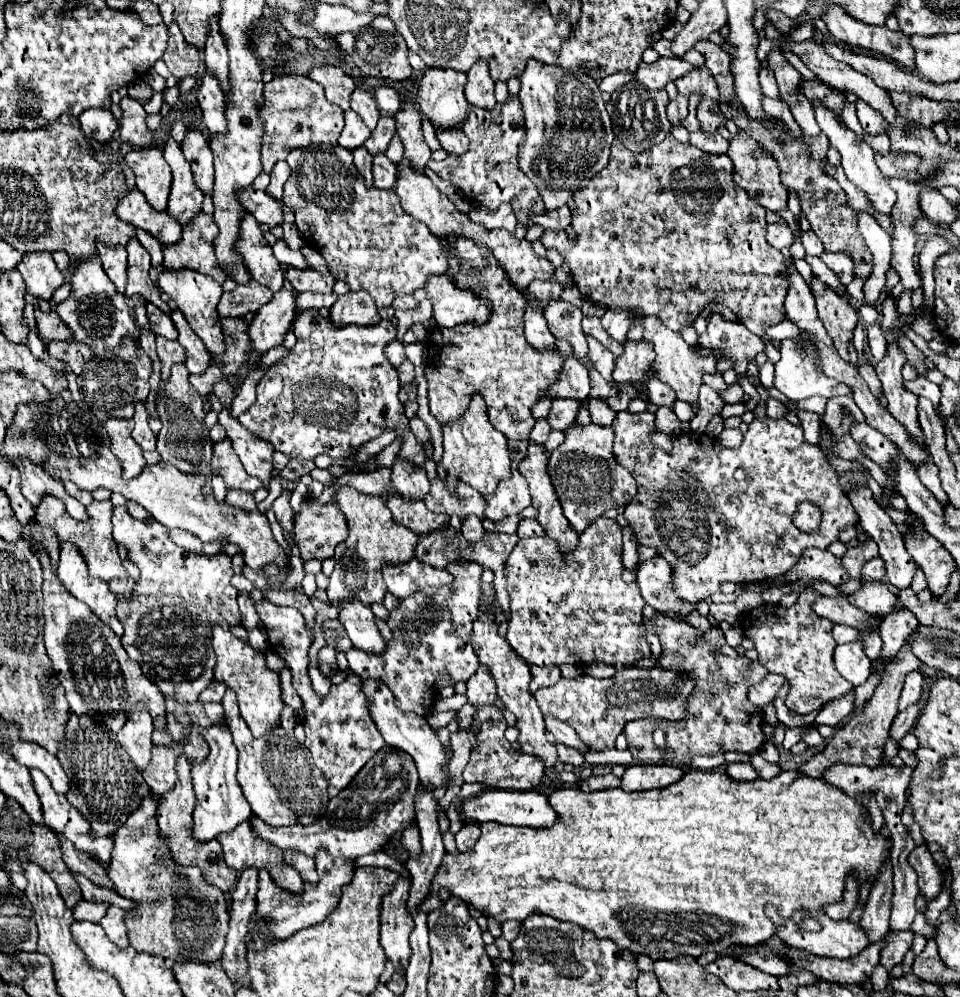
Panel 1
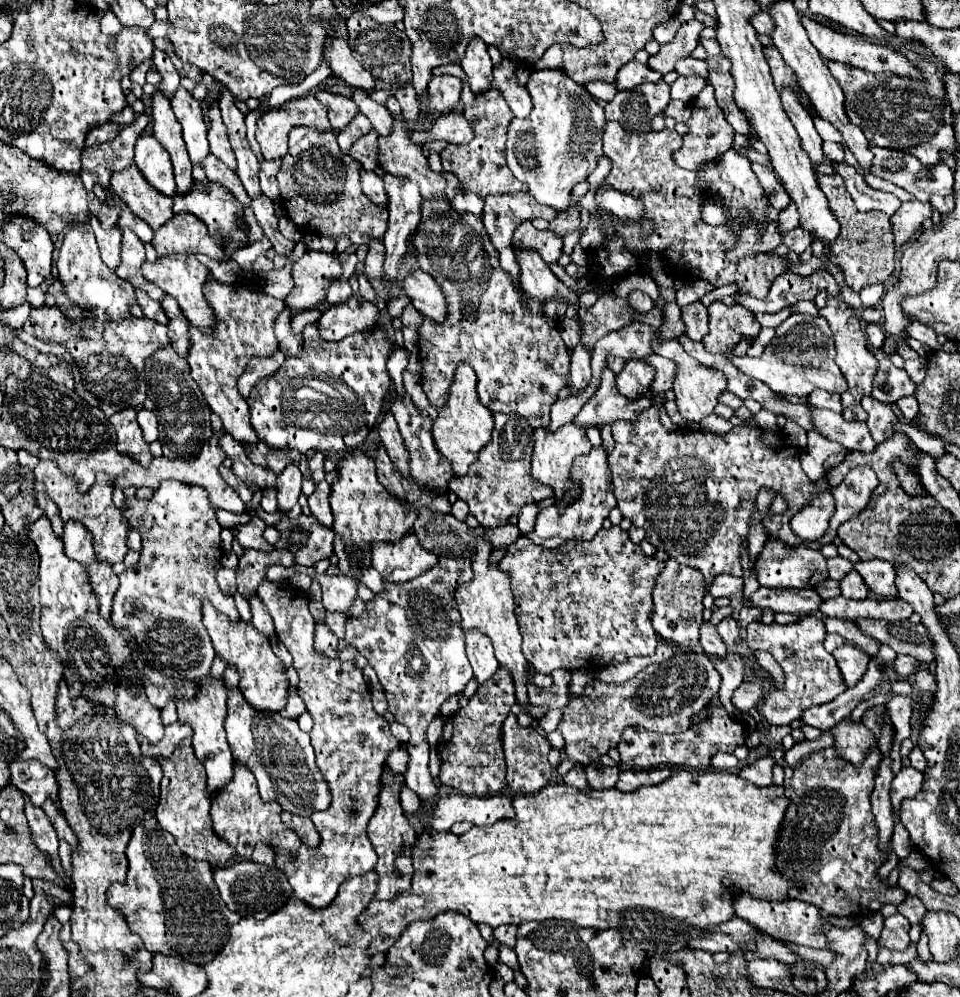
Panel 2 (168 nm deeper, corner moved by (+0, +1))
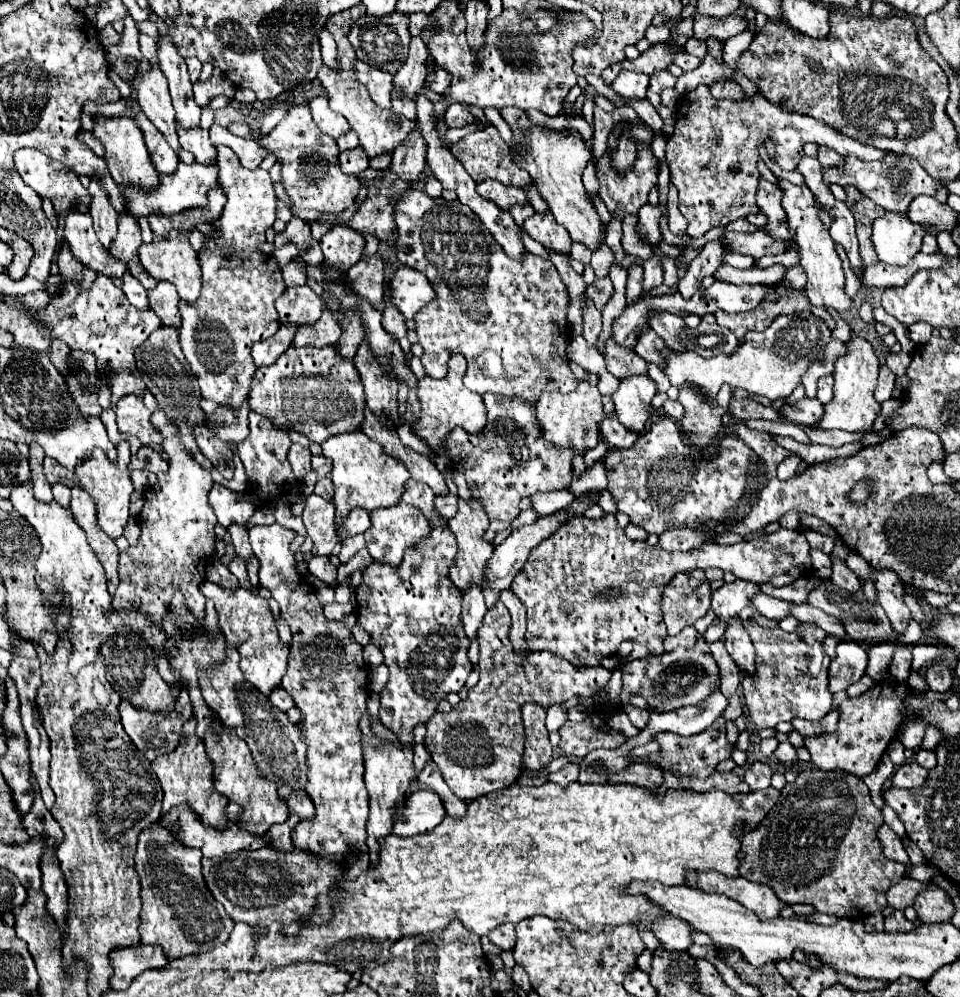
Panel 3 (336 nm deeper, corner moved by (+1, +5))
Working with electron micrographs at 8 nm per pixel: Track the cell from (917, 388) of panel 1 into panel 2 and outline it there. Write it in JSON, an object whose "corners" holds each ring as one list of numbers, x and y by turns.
{"corners":[[880,359,878,373,874,377,874,399,882,403,896,403,900,397,914,395,916,385,910,381,904,369,898,369,890,363,890,359]]}

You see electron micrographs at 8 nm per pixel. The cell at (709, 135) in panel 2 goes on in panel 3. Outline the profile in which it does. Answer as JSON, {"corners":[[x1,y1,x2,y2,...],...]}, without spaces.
{"corners":[[699,85,697,89,689,91,689,95,683,95,681,105,675,111,675,131,667,143,671,183,679,189,679,211,689,221,689,237,701,237,713,227,725,227,735,219,745,219,751,213,759,213,755,203,759,183,757,147,763,145,767,137,775,141,775,161,785,171,796,169,803,157,803,145,809,141,831,147,843,157,855,155,865,163,885,159,891,153,841,135,831,125,813,117,783,111,761,95,751,101,731,103,729,99,715,99,707,85]]}

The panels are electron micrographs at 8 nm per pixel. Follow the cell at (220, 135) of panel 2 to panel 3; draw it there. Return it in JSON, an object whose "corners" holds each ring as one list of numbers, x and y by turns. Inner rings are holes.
{"corners":[[225,145,217,147,217,155,219,185,227,195,227,203,221,219,213,223,219,233,213,237,207,235,207,251,199,253,203,273,201,295,193,307,179,303,183,317,179,343,199,381,201,395,219,405,237,409,245,403,249,383,257,369,251,357,251,345,273,337,279,329,275,299,285,291,285,283,277,261,271,255,257,251,257,247,265,243,265,229,275,223,277,195,269,173,263,169,247,171,237,155],[229,247,233,247,235,253,227,255,227,251,223,251,221,255,221,249]]}

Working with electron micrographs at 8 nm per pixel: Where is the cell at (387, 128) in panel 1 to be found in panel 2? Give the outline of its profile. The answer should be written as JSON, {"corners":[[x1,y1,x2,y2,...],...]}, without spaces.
{"corners":[[370,131,366,137,356,141,348,155,362,165,364,171,374,171,376,169,376,155,378,155,378,133]]}

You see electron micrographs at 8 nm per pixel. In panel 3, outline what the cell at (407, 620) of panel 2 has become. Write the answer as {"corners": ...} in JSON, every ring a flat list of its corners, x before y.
{"corners":[[433,529,427,539,423,539,409,555,405,555,403,567,391,571,389,565,371,563,363,571,363,583,357,589,357,625,371,635,371,643,377,645,389,667,389,681,381,691,379,717,401,741,403,747,415,745,413,729,427,723,435,711,437,703,447,697,447,693,457,693,463,689,469,673,473,671,467,659,469,639,461,631,461,593,449,583,448,571,454,565,457,555,457,541,449,529]]}

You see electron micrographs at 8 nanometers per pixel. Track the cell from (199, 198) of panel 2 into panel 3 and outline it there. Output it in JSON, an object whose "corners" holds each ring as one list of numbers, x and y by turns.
{"corners":[[179,163,177,171,173,175,161,175,159,177,161,185,157,191,129,191,129,187,121,187,121,191,129,197,129,211,135,217,149,217,149,215,173,215,183,209,195,209,195,207,205,207,207,201,207,191,219,187,219,169,217,167,205,167,199,163,185,165]]}

